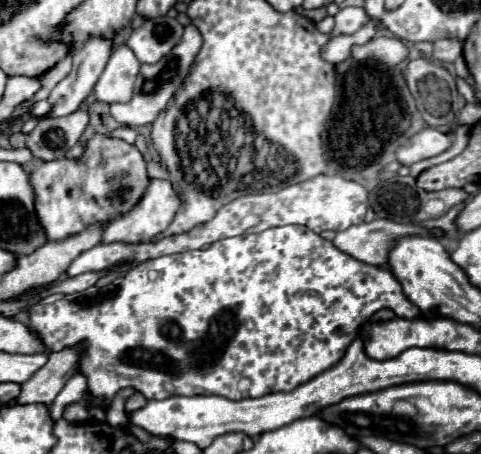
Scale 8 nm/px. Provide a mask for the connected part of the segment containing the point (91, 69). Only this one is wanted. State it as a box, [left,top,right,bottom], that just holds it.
[48,36,112,116]

